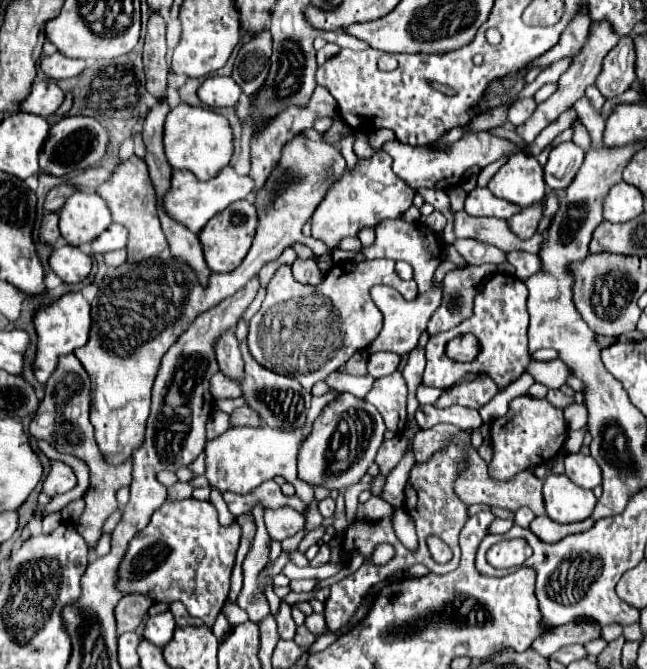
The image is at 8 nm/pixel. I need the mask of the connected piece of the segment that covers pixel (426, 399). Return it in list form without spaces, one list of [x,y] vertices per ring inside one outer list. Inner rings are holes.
[[[419,384],[417,390],[415,390],[419,404],[431,404],[431,402],[435,402],[435,398],[439,398],[439,394],[441,394],[439,388],[427,388],[423,384]]]

